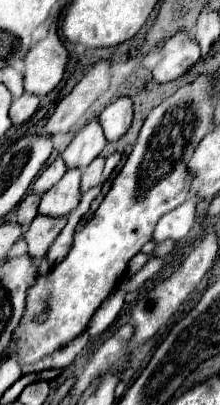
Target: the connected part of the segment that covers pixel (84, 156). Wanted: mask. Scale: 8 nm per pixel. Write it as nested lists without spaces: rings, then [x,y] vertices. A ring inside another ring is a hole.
[[[91,120],[89,124],[85,124],[75,138],[71,140],[71,144],[63,150],[61,158],[65,160],[67,168],[87,168],[91,164],[93,158],[99,156],[99,152],[103,150],[103,146],[107,144],[103,128],[99,126],[99,120]]]

